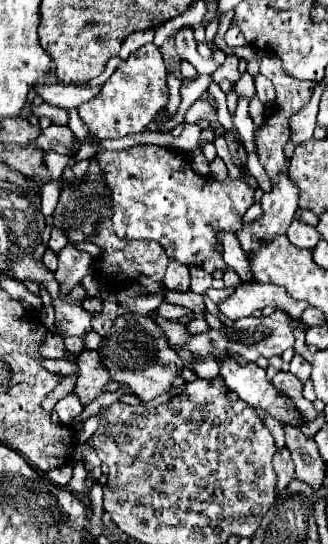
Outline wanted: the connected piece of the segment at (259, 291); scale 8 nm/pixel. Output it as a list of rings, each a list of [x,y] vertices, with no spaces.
[[[241,283],[231,297],[217,303],[219,311],[233,321],[249,317],[267,305],[287,311],[293,319],[299,319],[301,313],[309,307],[305,301],[293,301],[283,287],[261,283]]]

